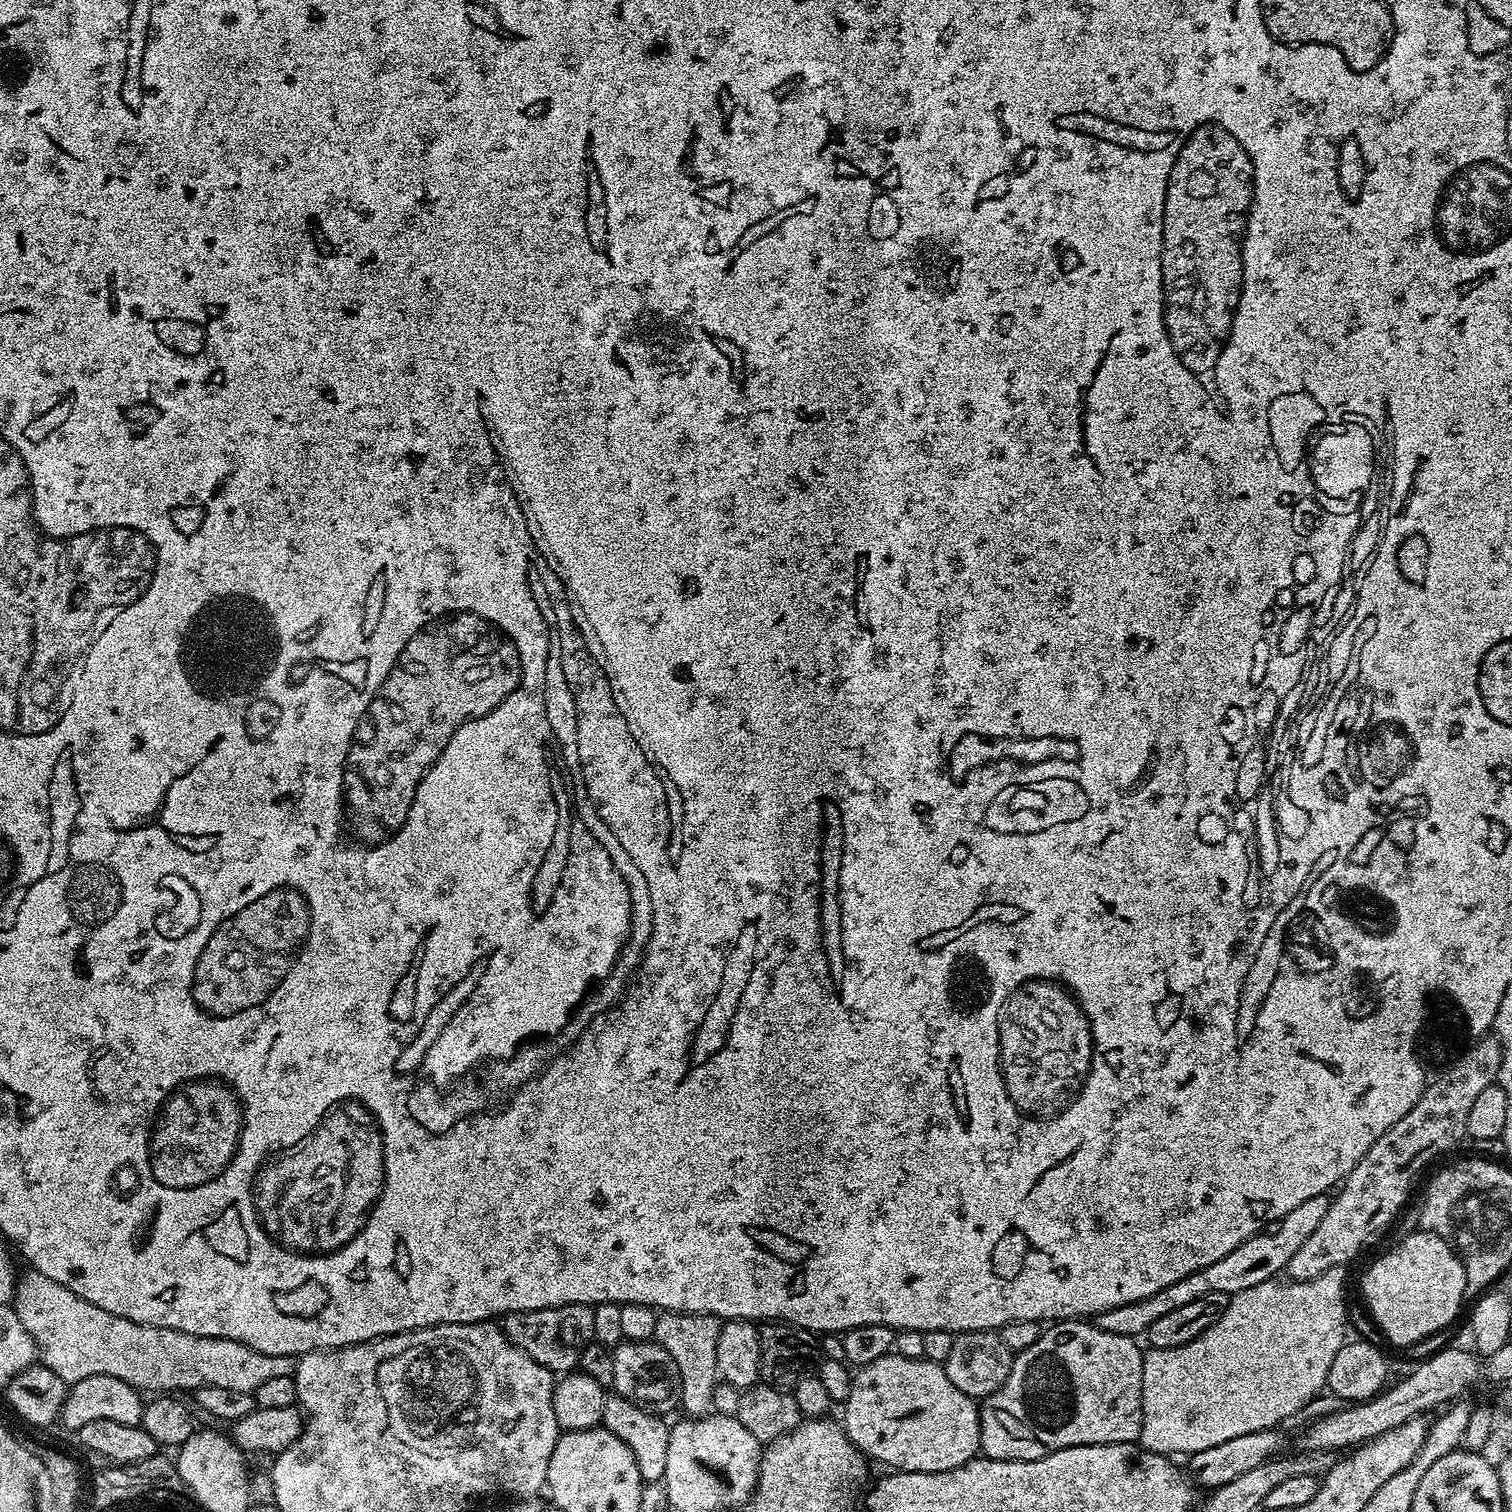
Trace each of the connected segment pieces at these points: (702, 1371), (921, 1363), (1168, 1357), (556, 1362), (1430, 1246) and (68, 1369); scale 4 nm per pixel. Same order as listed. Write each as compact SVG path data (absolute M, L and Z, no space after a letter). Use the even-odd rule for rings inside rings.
M660 1312L656 1317L655 1343L661 1344L674 1358L674 1366L678 1366L678 1378L680 1390L679 1403L689 1417L707 1416L713 1411L712 1399L714 1398L714 1386L718 1383L718 1330L722 1321L718 1316L691 1316L688 1312Z
M889 1354L882 1358L874 1358L874 1362L859 1365L855 1369L856 1377L852 1380L852 1385L848 1388L848 1397L844 1400L844 1420L842 1427L844 1432L850 1438L850 1442L863 1452L869 1461L877 1460L880 1464L885 1464L885 1469L898 1472L941 1472L942 1470L954 1470L966 1462L977 1459L980 1452L980 1409L977 1401L971 1396L962 1394L950 1378L946 1378L943 1367L935 1364L932 1360L923 1358L902 1358L895 1354Z
M1347 1267L1331 1268L1326 1270L1326 1274L1313 1280L1285 1282L1277 1278L1262 1282L1258 1286L1250 1286L1250 1290L1242 1290L1230 1297L1218 1322L1214 1322L1214 1326L1210 1326L1201 1336L1194 1338L1194 1342L1186 1342L1186 1346L1173 1348L1149 1347L1142 1362L1142 1430L1138 1441L1140 1447L1157 1452L1160 1456L1180 1458L1176 1456L1183 1457L1185 1454L1210 1450L1210 1446L1230 1442L1230 1438L1242 1438L1242 1434L1254 1434L1254 1430L1266 1430L1283 1425L1283 1420L1288 1420L1295 1412L1302 1411L1320 1391L1325 1391L1331 1362L1334 1361L1338 1350L1343 1348L1348 1336L1348 1304L1344 1301L1344 1283L1348 1280L1348 1271Z
M567 1304L542 1310L510 1312L503 1317L504 1335L518 1350L530 1354L534 1362L546 1366L554 1374L567 1374L577 1367L584 1347L595 1341L594 1314L586 1304Z
M1415 1231L1401 1244L1394 1245L1389 1252L1382 1253L1365 1270L1364 1277L1360 1280L1360 1292L1364 1295L1364 1304L1368 1307L1373 1322L1396 1348L1408 1348L1411 1344L1442 1331L1459 1314L1460 1307L1466 1301L1466 1274L1456 1249L1432 1232Z
M31 1270L25 1273L16 1282L16 1313L18 1318L22 1318L22 1326L26 1326L30 1338L34 1338L39 1363L54 1370L54 1374L58 1374L58 1378L62 1378L69 1386L94 1374L110 1374L110 1378L122 1378L122 1382L140 1389L144 1394L172 1394L177 1391L175 1388L191 1393L206 1386L223 1386L225 1390L254 1394L258 1386L262 1386L262 1382L267 1382L269 1378L286 1378L295 1373L296 1360L293 1357L262 1354L242 1342L226 1338L202 1338L169 1328L135 1324L86 1302L86 1298L78 1298L74 1290L66 1290L62 1282L54 1282L54 1278L46 1278L46 1274Z

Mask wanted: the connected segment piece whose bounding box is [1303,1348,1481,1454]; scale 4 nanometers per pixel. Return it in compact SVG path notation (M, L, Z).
M1444 1348L1441 1352L1434 1353L1429 1360L1422 1361L1409 1376L1402 1377L1394 1386L1392 1384L1385 1387L1369 1400L1352 1402L1347 1406L1340 1406L1344 1408L1338 1409L1337 1412L1328 1412L1325 1416L1318 1417L1309 1426L1308 1433L1304 1436L1303 1447L1310 1452L1333 1454L1343 1450L1355 1450L1361 1444L1376 1440L1382 1434L1428 1414L1424 1412L1432 1412L1435 1408L1440 1410L1459 1401L1463 1397L1460 1395L1480 1376L1481 1361L1469 1352L1463 1352L1460 1348Z

